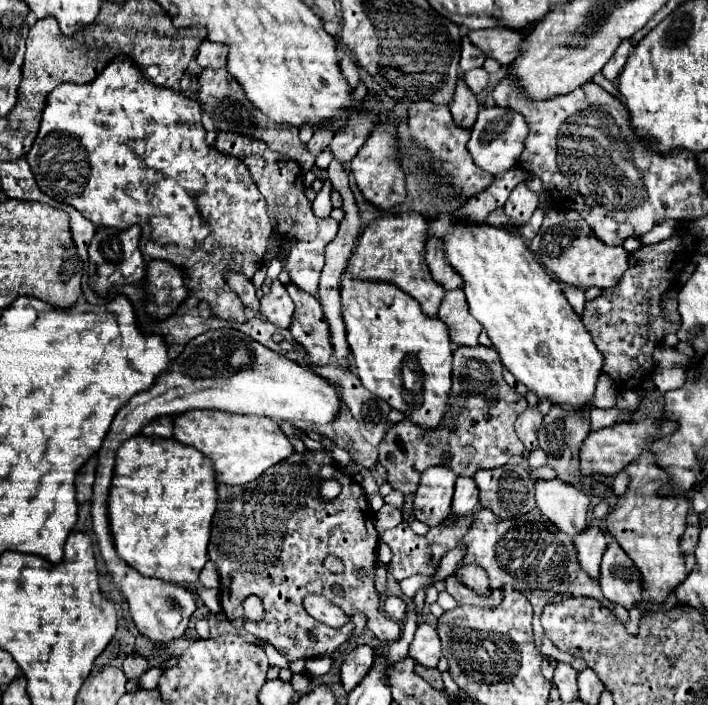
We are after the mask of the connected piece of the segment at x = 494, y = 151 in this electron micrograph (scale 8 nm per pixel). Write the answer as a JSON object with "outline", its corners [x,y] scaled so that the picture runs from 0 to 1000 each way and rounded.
{"outline":[[[684,152],[675,160],[675,169],[667,180],[664,189],[664,200],[661,200],[661,217],[667,220],[669,231],[695,245],[712,245],[718,240],[723,240],[740,211],[740,197],[746,191],[746,177],[740,172],[740,166],[723,155],[709,155],[709,152]]]}

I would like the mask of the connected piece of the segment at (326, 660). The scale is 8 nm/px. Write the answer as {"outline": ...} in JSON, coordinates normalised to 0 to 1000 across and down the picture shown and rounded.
{"outline":[[[441,932],[429,943],[429,955],[444,957],[444,960],[452,960],[452,957],[463,955],[466,946],[469,946],[469,932]]]}

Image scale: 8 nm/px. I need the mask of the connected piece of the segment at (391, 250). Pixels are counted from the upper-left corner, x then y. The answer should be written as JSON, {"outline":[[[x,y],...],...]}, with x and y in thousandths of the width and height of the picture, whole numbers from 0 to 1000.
{"outline":[[[568,302],[568,305],[540,305],[528,311],[514,330],[506,336],[506,345],[492,367],[489,390],[497,396],[514,399],[542,399],[554,401],[562,410],[571,410],[579,421],[585,421],[596,444],[605,450],[616,450],[627,413],[619,401],[613,401],[602,373],[599,373],[599,345],[602,345],[602,311],[590,302]]]}

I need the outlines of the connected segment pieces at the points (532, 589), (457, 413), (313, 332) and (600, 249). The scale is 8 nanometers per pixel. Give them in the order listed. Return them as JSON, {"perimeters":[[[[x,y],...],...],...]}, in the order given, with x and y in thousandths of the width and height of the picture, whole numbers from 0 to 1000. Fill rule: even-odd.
{"perimeters":[[[[760,719],[740,728],[737,739],[729,739],[729,736],[706,739],[689,722],[675,725],[669,733],[672,736],[669,736],[667,748],[661,750],[661,756],[653,765],[658,770],[658,790],[653,799],[678,799],[678,804],[686,807],[686,813],[695,824],[695,844],[689,850],[675,847],[669,838],[650,830],[641,816],[636,816],[630,821],[630,838],[650,858],[684,861],[684,855],[692,855],[698,861],[706,855],[701,835],[709,838],[712,830],[726,830],[729,835],[734,835],[737,841],[743,843],[754,862],[754,901],[757,901],[757,915],[763,918],[763,923],[768,929],[782,932],[785,938],[805,940],[814,952],[825,952],[828,940],[819,932],[794,929],[791,923],[785,923],[785,918],[774,909],[774,904],[768,901],[768,892],[763,887],[763,864],[768,864],[768,858],[780,855],[782,844],[797,844],[797,847],[831,844],[831,847],[839,847],[845,852],[853,852],[847,833],[842,827],[836,827],[836,821],[831,821],[831,816],[825,816],[825,810],[822,810],[822,821],[816,818],[819,816],[819,799],[816,799],[816,787],[814,787],[814,776],[811,776],[808,765],[802,765],[802,759],[797,759],[780,739],[768,736],[768,730],[763,728]]],[[[678,489],[644,492],[638,523],[641,549],[633,594],[613,611],[596,611],[579,597],[565,597],[545,611],[540,628],[534,631],[534,654],[545,665],[545,682],[554,694],[571,702],[588,696],[590,679],[605,662],[624,660],[638,665],[644,674],[667,677],[678,665],[703,665],[715,660],[720,648],[740,643],[740,631],[726,611],[726,597],[746,572],[709,538],[712,518],[706,515],[701,495]],[[692,532],[703,535],[692,540]]],[[[404,404],[412,427],[418,430],[415,458],[410,464],[412,481],[429,492],[438,518],[460,518],[469,512],[472,495],[466,487],[463,458],[458,455],[455,433],[446,421],[429,416],[418,404]]],[[[774,299],[763,328],[749,345],[749,353],[760,373],[780,384],[788,399],[819,410],[867,407],[887,382],[887,359],[881,350],[859,350],[845,342],[836,325],[828,322],[828,313],[814,299]]]]}

